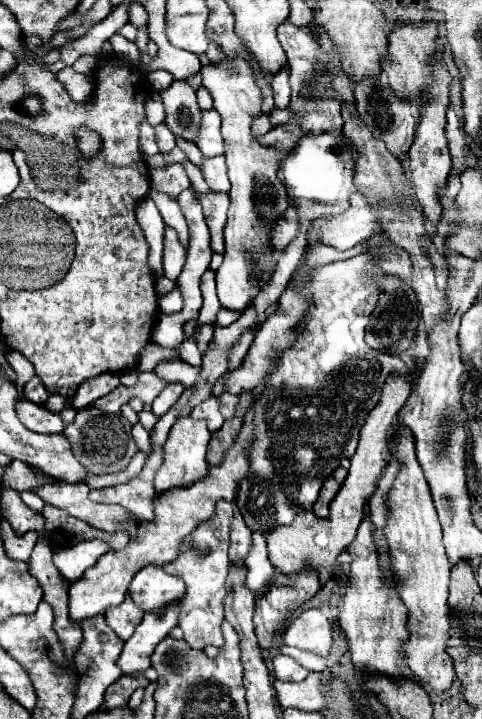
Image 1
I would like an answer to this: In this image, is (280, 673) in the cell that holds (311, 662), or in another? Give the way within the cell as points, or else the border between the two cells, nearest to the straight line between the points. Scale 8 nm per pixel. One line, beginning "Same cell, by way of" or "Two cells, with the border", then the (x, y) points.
Two cells, with the border (279, 654), (292, 657), (299, 665), (302, 665), (310, 672)

